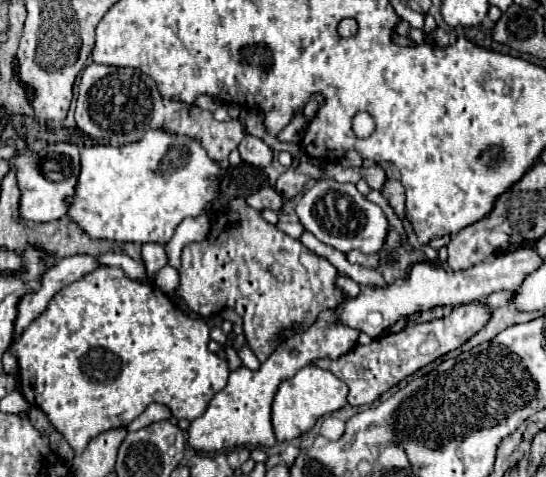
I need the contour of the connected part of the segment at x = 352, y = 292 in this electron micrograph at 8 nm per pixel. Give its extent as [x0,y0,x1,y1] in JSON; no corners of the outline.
[337,275,361,299]

